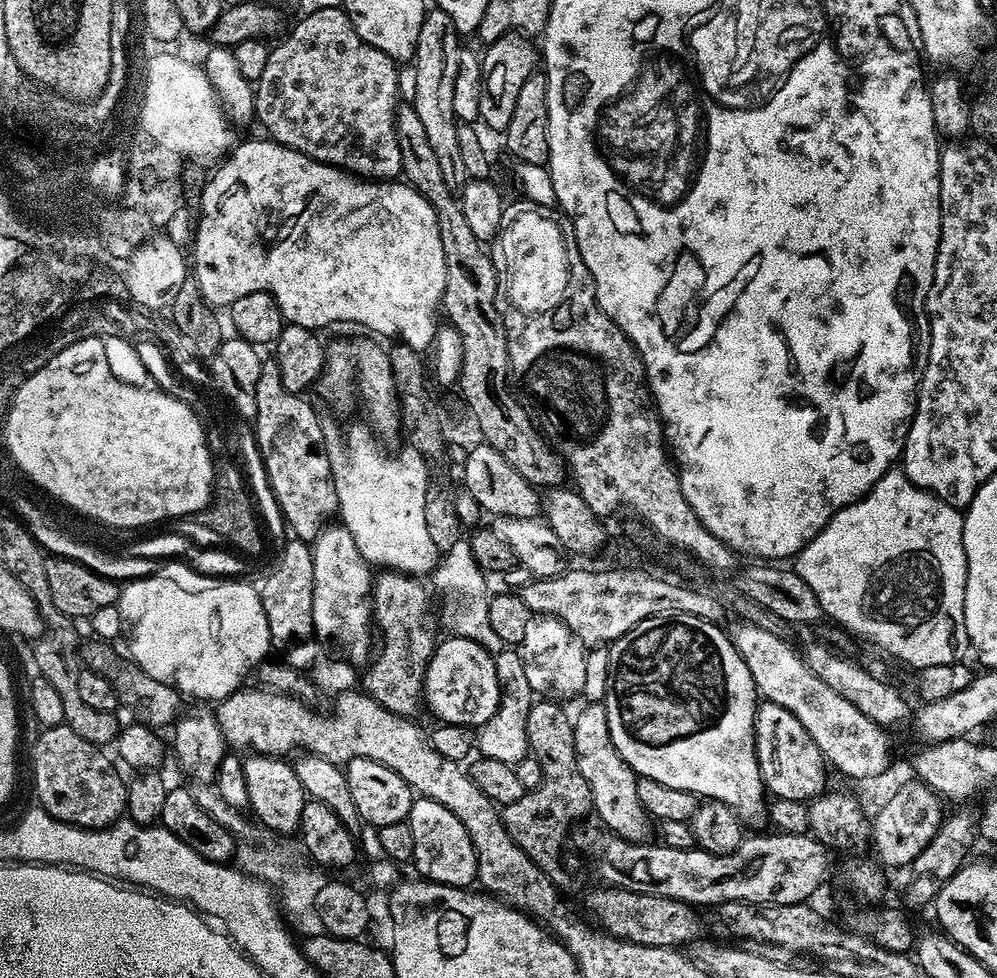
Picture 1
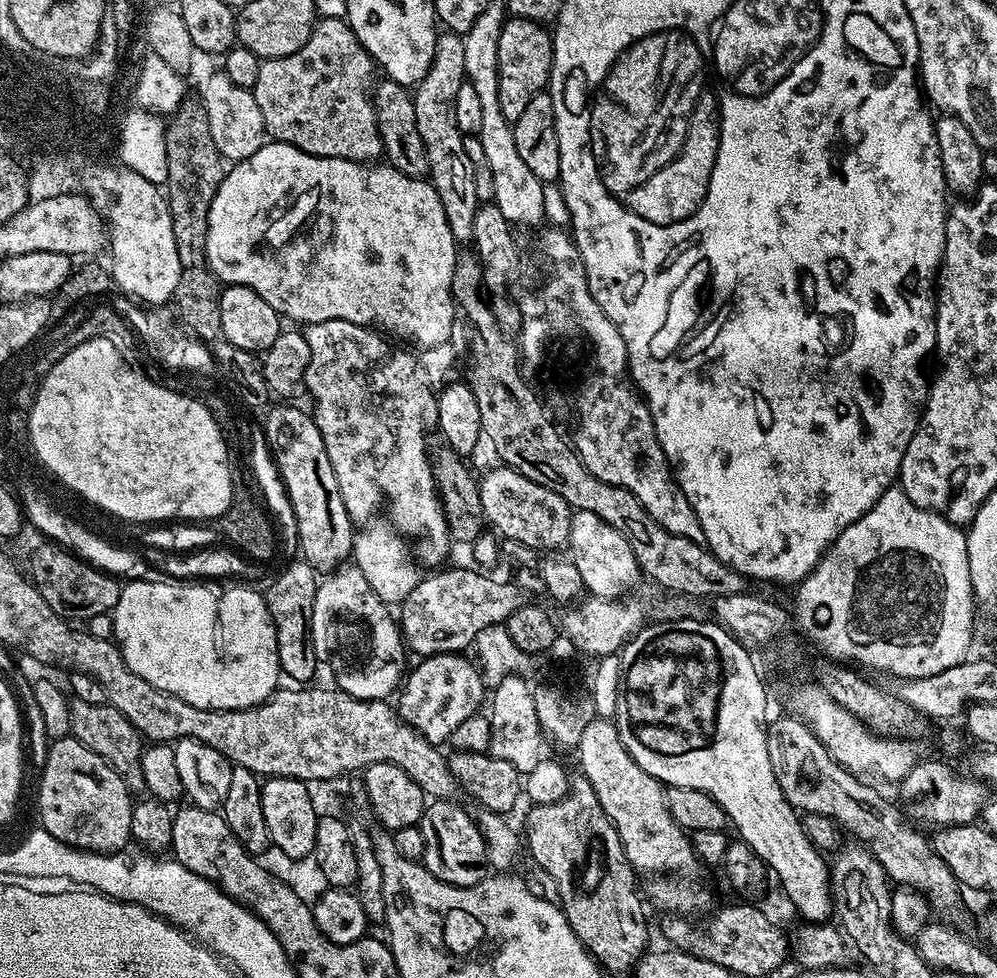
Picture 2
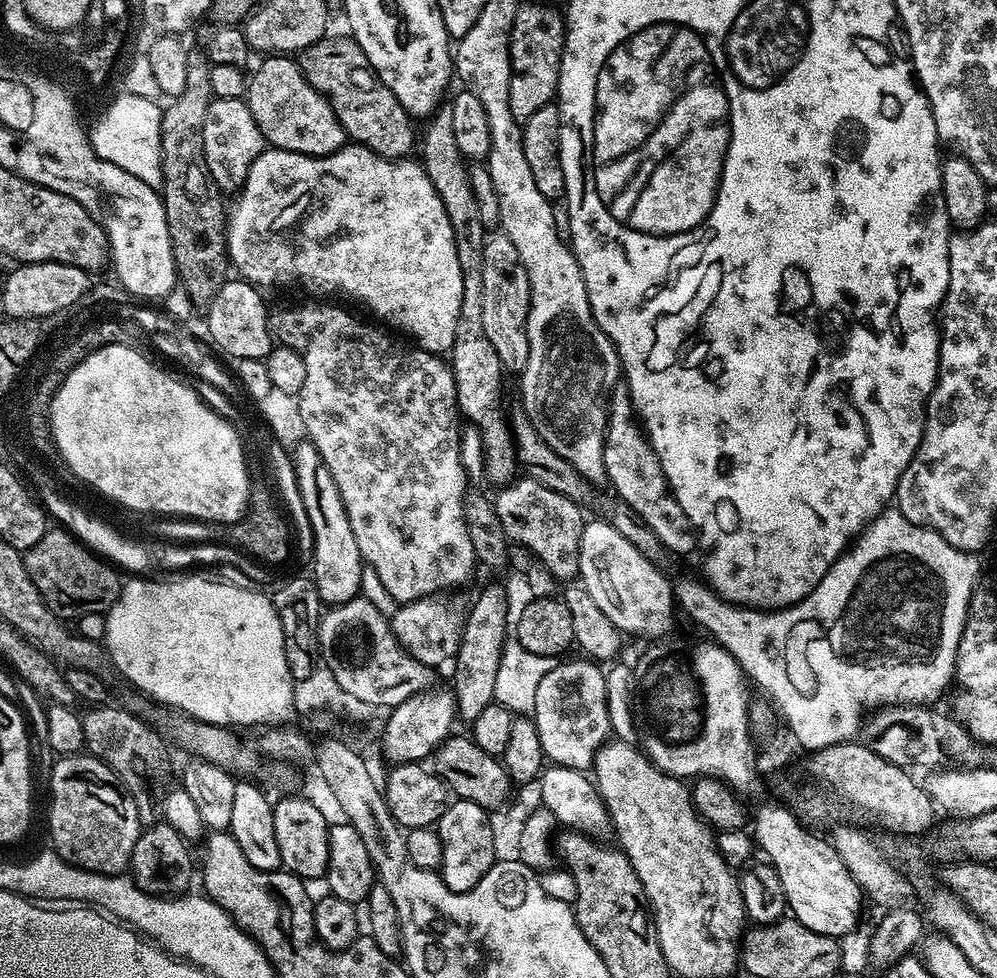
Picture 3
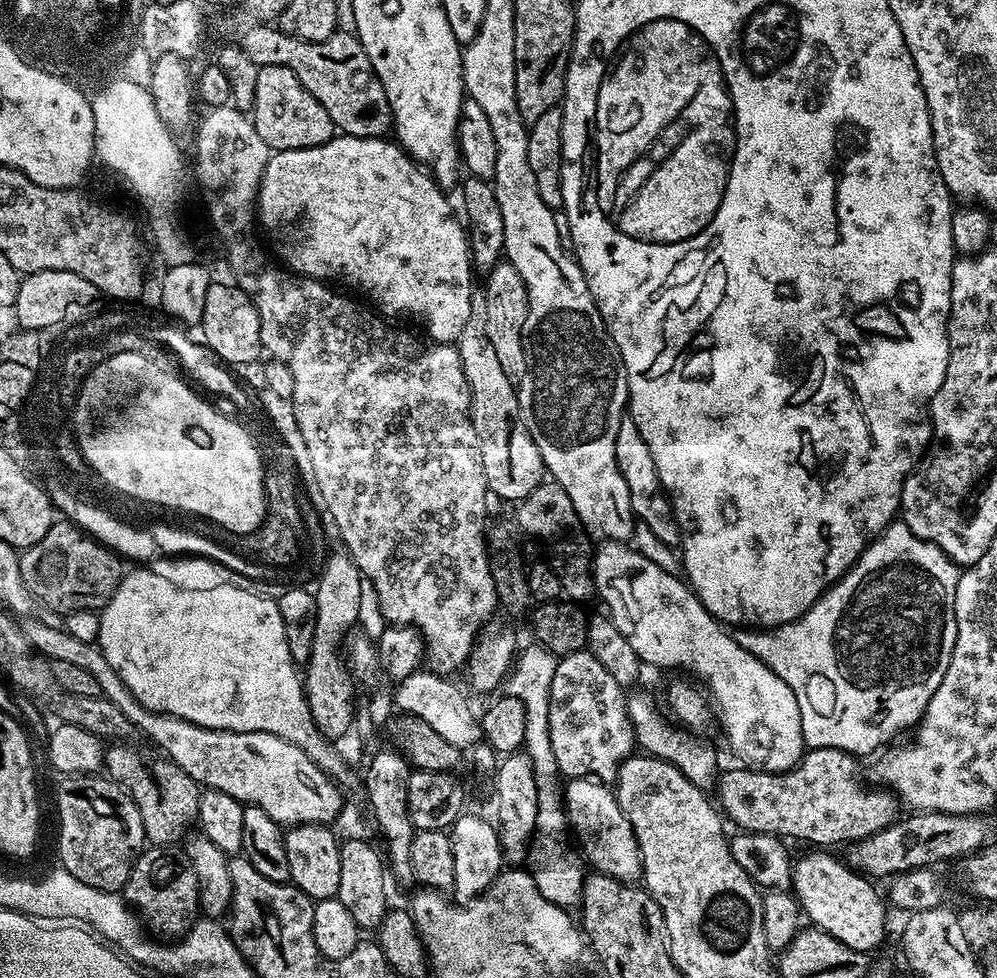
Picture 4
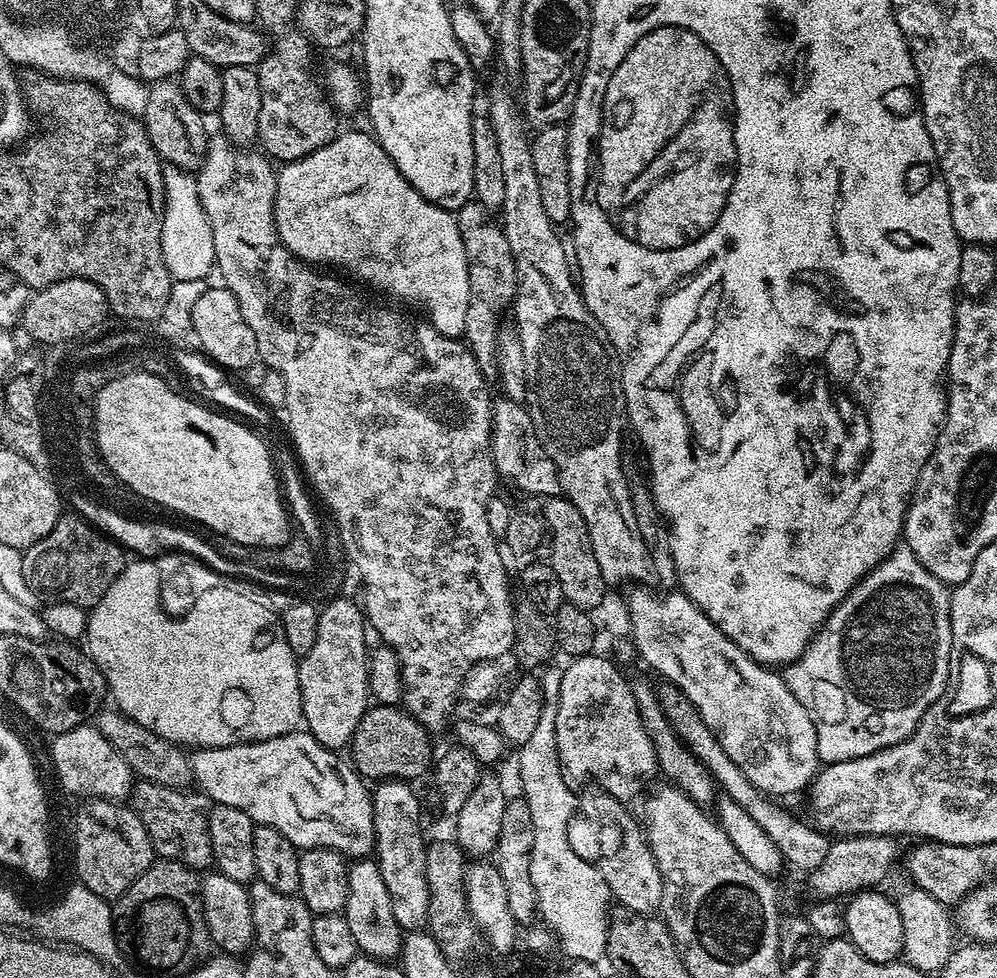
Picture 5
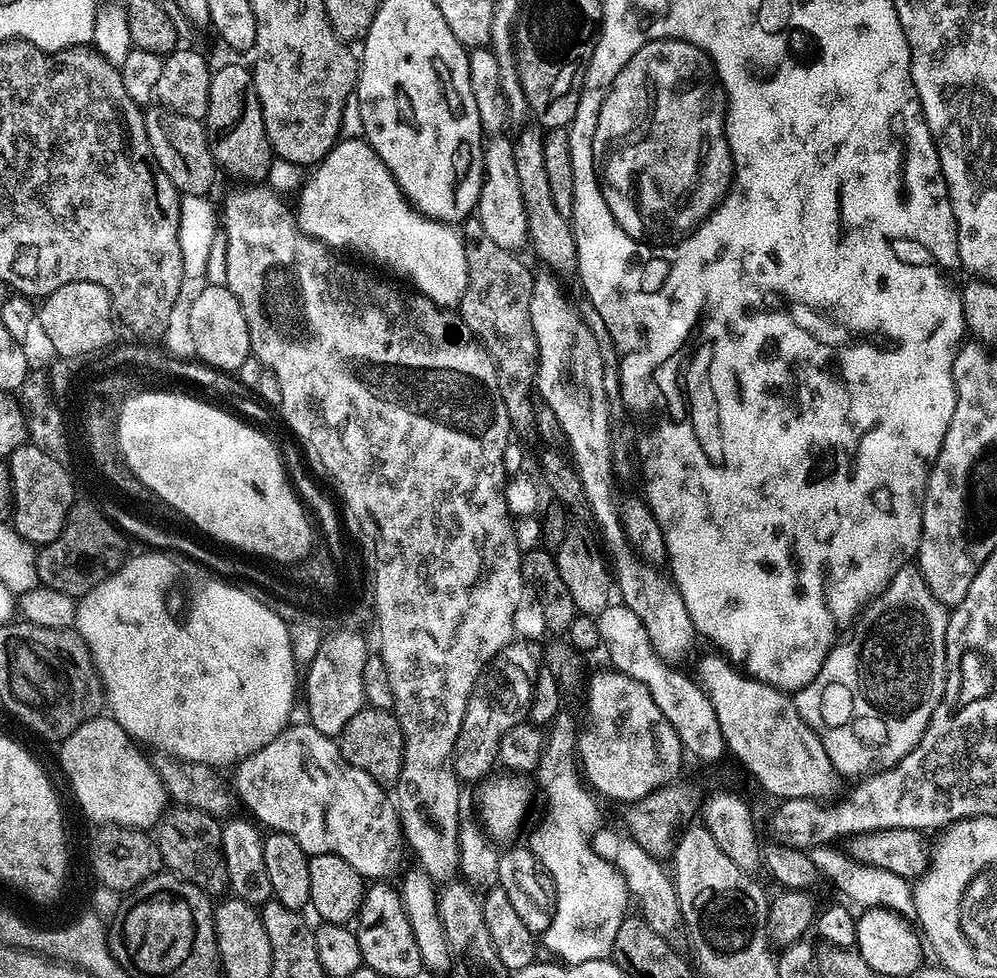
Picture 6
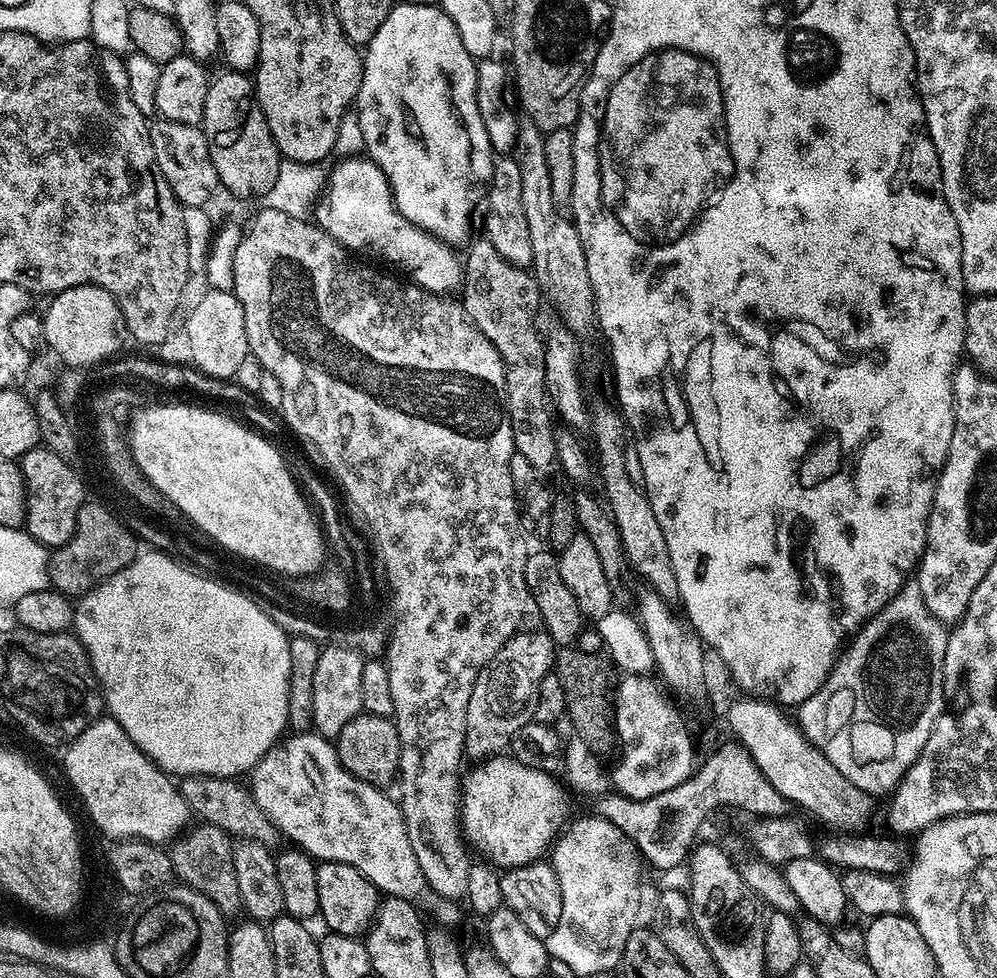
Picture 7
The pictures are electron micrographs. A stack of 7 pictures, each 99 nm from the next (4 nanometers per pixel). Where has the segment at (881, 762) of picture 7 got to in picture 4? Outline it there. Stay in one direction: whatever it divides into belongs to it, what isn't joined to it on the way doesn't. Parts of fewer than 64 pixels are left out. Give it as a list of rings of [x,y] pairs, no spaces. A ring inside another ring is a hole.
[[[893,522],[869,544],[867,550],[860,555],[860,559],[842,579],[836,581],[827,592],[822,593],[818,602],[806,610],[806,614],[799,616],[794,622],[784,624],[781,628],[771,630],[740,630],[735,633],[736,640],[750,654],[754,654],[790,690],[794,690],[794,698],[798,702],[798,710],[802,718],[802,738],[808,748],[833,748],[849,752],[857,758],[864,758],[867,752],[875,748],[883,749],[898,732],[903,728],[911,729],[919,725],[920,717],[923,716],[934,690],[942,682],[946,674],[946,666],[950,666],[950,654],[954,654],[954,642],[956,641],[956,619],[954,618],[954,594],[958,586],[958,578],[961,569],[943,552],[938,546],[918,538],[902,522]]]

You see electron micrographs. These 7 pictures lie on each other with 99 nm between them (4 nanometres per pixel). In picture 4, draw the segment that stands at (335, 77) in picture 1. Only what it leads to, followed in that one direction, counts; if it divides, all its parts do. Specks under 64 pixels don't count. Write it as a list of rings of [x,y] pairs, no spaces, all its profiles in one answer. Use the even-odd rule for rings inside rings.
[[[266,65],[258,74],[258,86],[254,86],[254,102],[250,109],[250,119],[258,130],[258,138],[266,142],[269,150],[285,152],[322,146],[334,135],[334,125],[330,114],[302,86],[290,69],[282,66]]]

